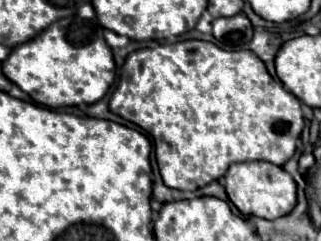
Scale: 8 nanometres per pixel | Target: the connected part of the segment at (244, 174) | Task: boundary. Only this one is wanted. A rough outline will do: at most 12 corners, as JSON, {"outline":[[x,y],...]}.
{"outline":[[267,161],[233,163],[225,191],[243,215],[279,219],[297,183]]}

